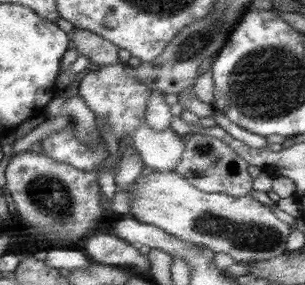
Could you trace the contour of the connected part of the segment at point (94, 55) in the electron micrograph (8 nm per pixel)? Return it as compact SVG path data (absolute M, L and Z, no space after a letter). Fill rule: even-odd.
M75 29L71 41L74 42L77 52L99 65L121 63L117 52L119 48L89 30Z

